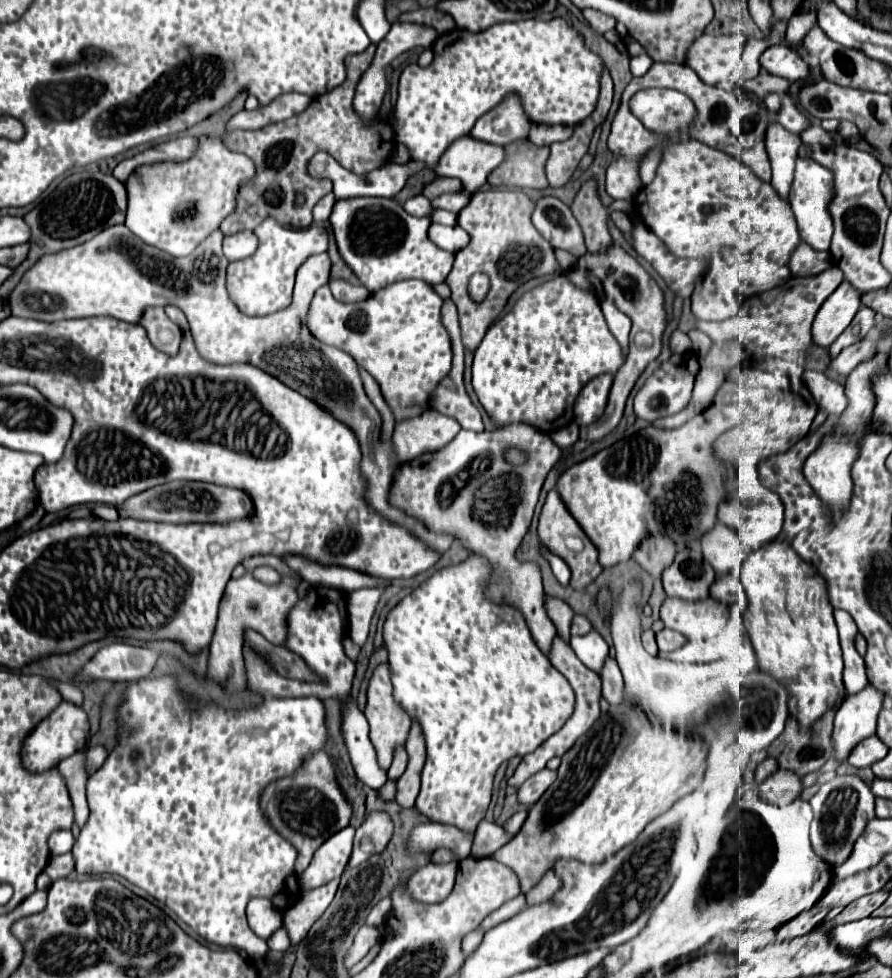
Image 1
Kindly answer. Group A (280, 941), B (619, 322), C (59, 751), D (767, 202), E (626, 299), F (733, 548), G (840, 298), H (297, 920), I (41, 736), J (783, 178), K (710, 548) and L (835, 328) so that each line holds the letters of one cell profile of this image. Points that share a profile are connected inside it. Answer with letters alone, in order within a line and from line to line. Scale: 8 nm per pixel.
A
B
C I
D
E
F K
G L
H
J

